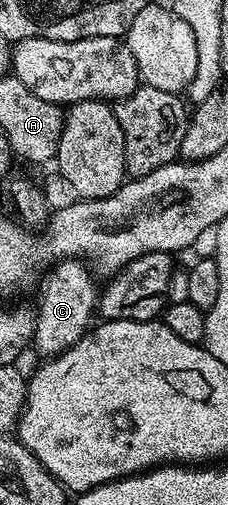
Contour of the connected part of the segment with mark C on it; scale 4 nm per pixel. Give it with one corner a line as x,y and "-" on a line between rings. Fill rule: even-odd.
59,260
45,271
41,279
42,291
38,294
36,305
32,346
43,354
43,359
49,360
56,354
62,354
88,332
90,313
95,313
100,290
97,285
94,287
95,275
88,266
86,271
86,266
87,263
82,260

